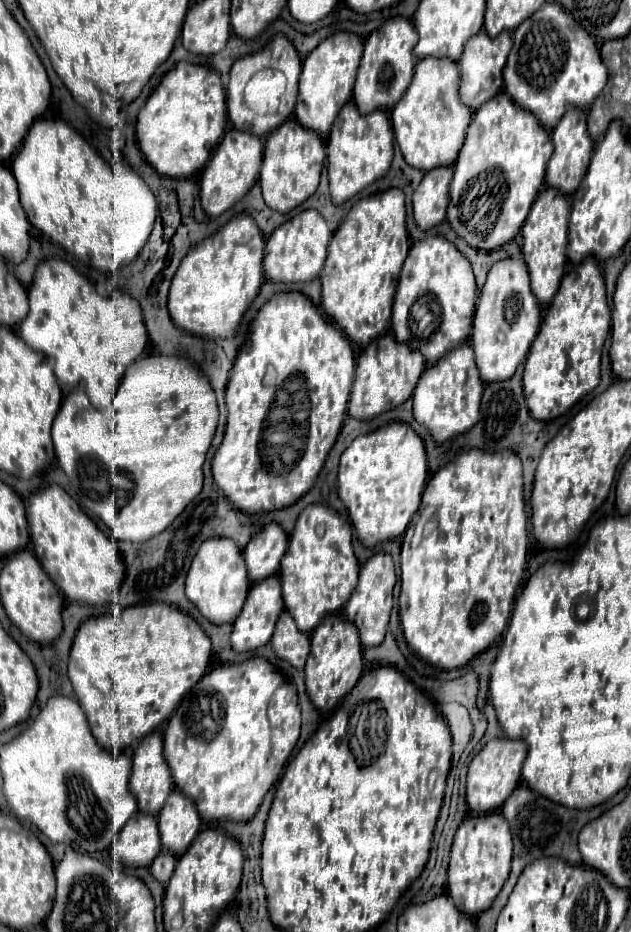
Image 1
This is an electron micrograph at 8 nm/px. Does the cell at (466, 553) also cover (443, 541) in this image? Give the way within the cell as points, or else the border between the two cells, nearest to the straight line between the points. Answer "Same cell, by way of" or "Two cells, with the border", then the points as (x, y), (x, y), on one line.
Same cell, by way of (453, 548)

